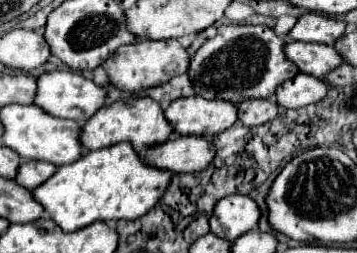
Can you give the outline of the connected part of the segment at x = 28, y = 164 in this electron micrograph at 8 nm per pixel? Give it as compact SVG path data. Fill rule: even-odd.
M22 161L22 167L18 169L18 175L16 175L16 181L34 191L36 187L40 187L46 179L50 179L56 171L56 165L52 163L46 163L46 161Z

